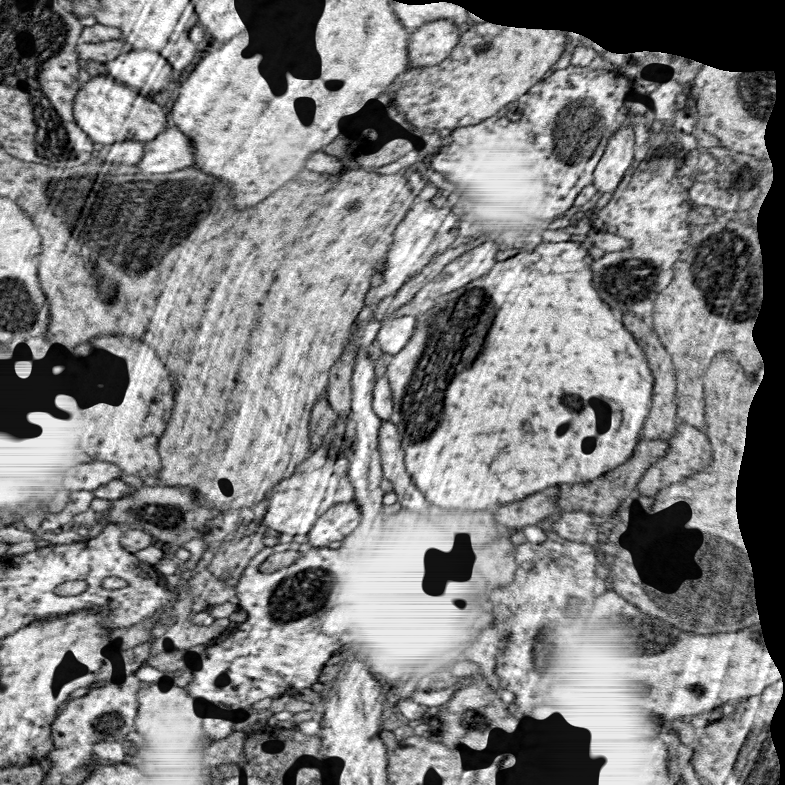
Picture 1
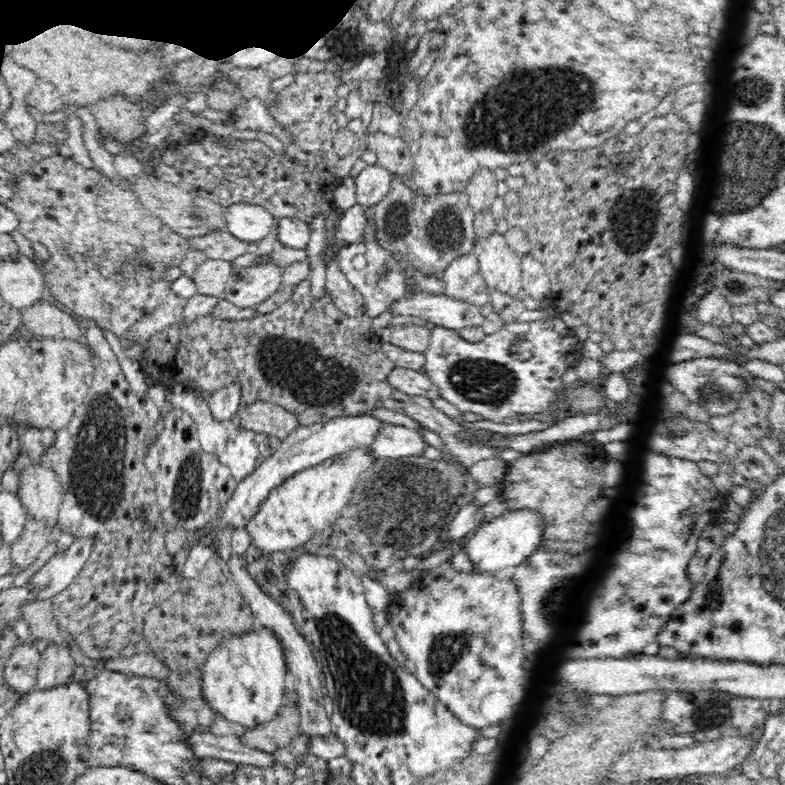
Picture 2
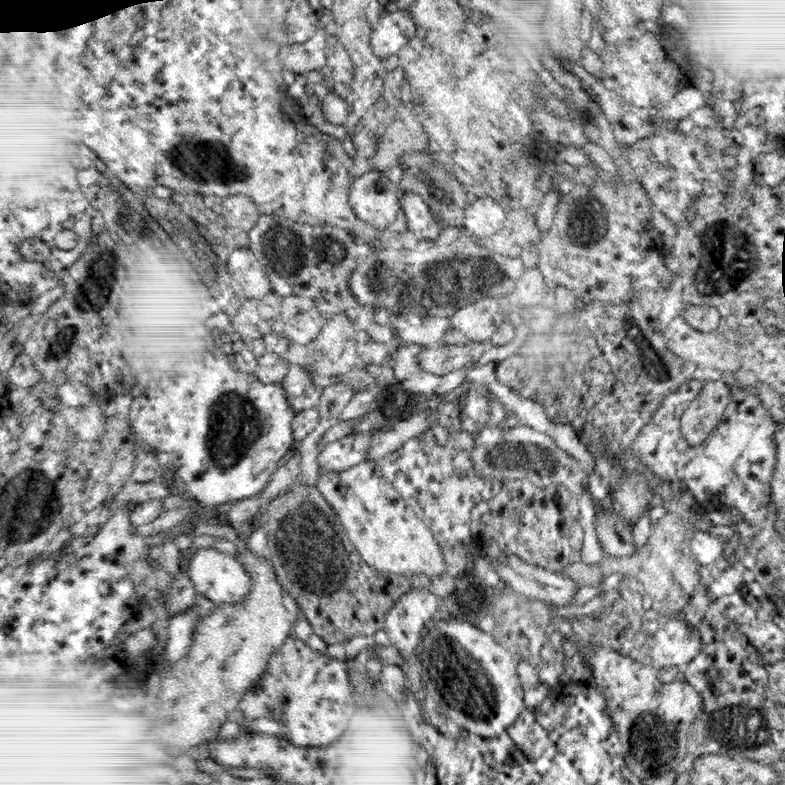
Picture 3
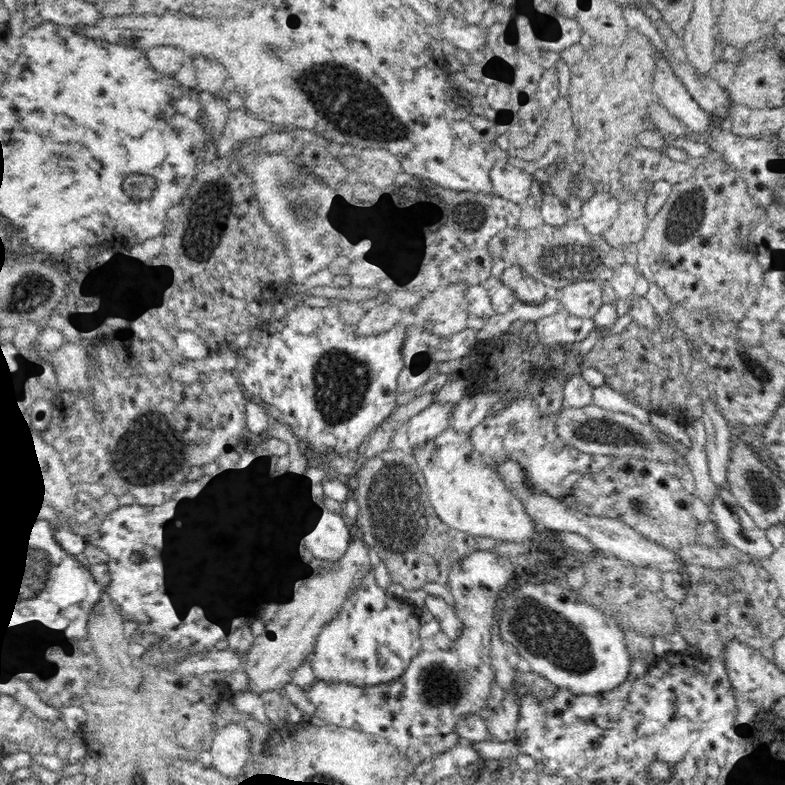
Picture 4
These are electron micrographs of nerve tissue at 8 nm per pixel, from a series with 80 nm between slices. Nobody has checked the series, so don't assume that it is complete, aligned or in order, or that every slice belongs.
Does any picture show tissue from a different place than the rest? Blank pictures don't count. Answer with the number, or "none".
1

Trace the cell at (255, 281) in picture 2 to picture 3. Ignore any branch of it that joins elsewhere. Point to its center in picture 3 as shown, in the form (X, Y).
(482, 319)

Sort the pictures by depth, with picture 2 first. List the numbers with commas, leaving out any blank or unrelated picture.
2, 4, 3

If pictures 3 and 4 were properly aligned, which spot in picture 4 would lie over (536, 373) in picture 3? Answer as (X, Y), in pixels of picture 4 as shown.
(631, 360)

